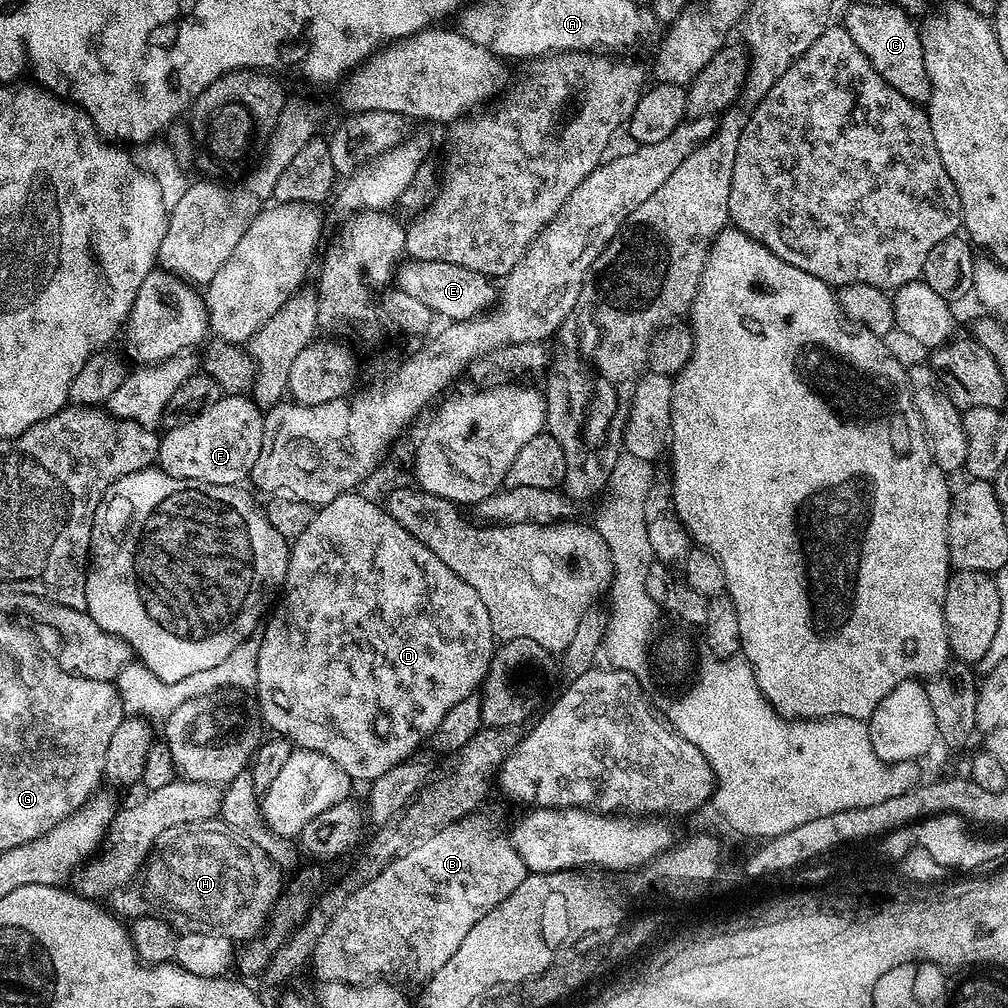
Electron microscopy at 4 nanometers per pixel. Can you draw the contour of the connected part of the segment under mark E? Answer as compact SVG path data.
M411 258L405 261L405 264L403 261L395 269L395 287L424 302L437 317L445 316L445 321L455 322L474 318L489 311L498 299L498 288L491 276L483 276L480 272L466 270L466 266L454 266L450 262Z

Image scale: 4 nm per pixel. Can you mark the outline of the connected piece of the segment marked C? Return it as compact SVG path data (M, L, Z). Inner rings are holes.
M895 2L889 4L852 4L844 12L842 26L854 38L854 46L872 60L874 70L898 94L923 105L930 98L930 80L926 74L924 51L917 21Z

